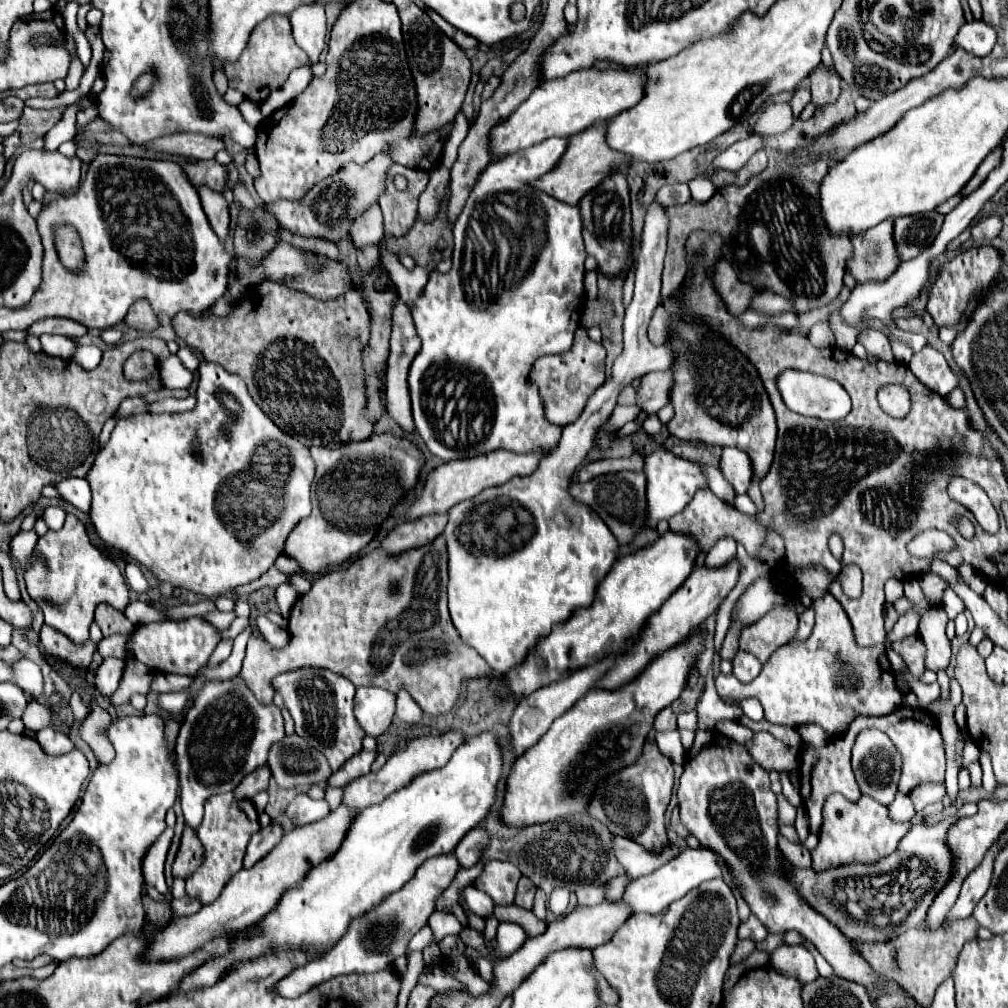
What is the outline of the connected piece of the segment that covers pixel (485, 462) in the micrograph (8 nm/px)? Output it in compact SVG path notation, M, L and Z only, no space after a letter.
M499 448L499 450L493 450L489 454L473 456L473 458L467 458L467 460L445 462L427 476L425 490L411 504L411 510L405 516L405 522L413 522L413 520L417 520L421 516L427 516L427 514L445 514L455 504L477 496L487 486L501 486L501 484L505 484L507 480L511 480L515 476L529 476L537 470L537 466L539 466L541 458L545 458L545 454L547 452L543 448L541 450L537 448L537 450L527 452L527 454L515 454L515 452Z

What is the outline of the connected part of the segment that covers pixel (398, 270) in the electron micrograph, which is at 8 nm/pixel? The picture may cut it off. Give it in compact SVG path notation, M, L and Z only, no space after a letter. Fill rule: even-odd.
M379 248L379 258L381 264L387 268L391 280L395 282L397 294L401 300L405 300L407 304L411 304L411 300L415 300L421 290L425 288L427 280L429 280L429 270L423 266L415 266L413 270L407 270L395 252L387 250L387 248Z

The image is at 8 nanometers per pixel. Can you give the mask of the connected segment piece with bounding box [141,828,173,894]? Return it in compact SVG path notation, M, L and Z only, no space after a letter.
M165 828L163 834L159 836L159 840L155 840L149 850L143 856L143 878L145 884L153 886L157 892L165 894L167 892L167 884L165 884L165 876L163 876L163 864L165 864L165 856L169 850L173 838L173 828Z

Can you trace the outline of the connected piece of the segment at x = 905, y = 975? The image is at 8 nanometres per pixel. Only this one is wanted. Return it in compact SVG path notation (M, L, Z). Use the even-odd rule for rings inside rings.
M973 916L955 920L951 924L943 922L939 928L927 932L927 922L921 922L917 928L911 928L903 934L899 934L893 940L885 942L851 942L855 952L871 966L873 974L883 976L887 980L897 982L901 988L911 992L911 996L921 1004L929 1006L933 1002L937 986L951 976L953 964L957 960L957 952L963 948L965 942L977 938L979 924Z

